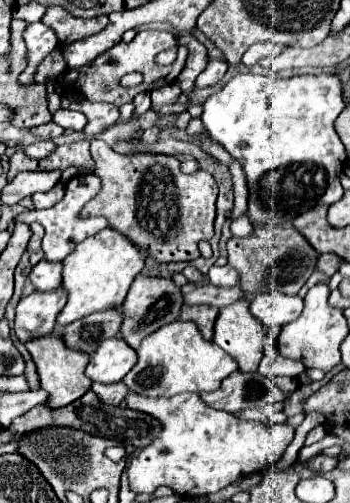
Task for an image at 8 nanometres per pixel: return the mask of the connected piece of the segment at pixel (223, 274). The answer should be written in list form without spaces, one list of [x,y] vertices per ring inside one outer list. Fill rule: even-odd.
[[[224,265],[224,267],[210,267],[208,271],[208,281],[212,285],[218,285],[218,287],[236,287],[240,277],[238,277],[238,271],[232,269],[230,265]]]

